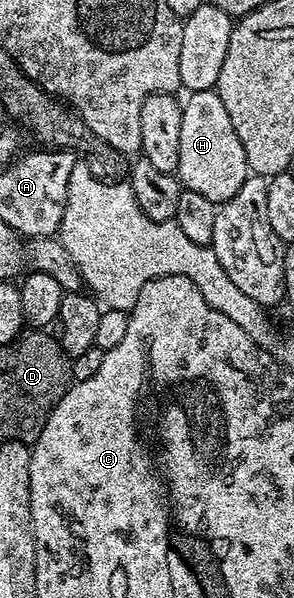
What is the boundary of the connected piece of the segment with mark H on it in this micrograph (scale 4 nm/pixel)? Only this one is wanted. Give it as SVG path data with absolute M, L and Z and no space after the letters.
M217 91L191 92L185 98L180 118L180 162L176 175L185 191L201 194L217 206L232 198L251 175L244 158L244 146L240 146L240 138L236 138L232 118L228 118L228 110L224 110L224 102L220 102Z

